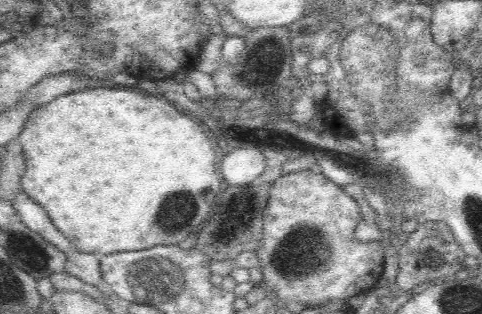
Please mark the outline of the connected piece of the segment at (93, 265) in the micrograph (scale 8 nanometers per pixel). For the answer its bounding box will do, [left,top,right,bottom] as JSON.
[65,246,102,286]

